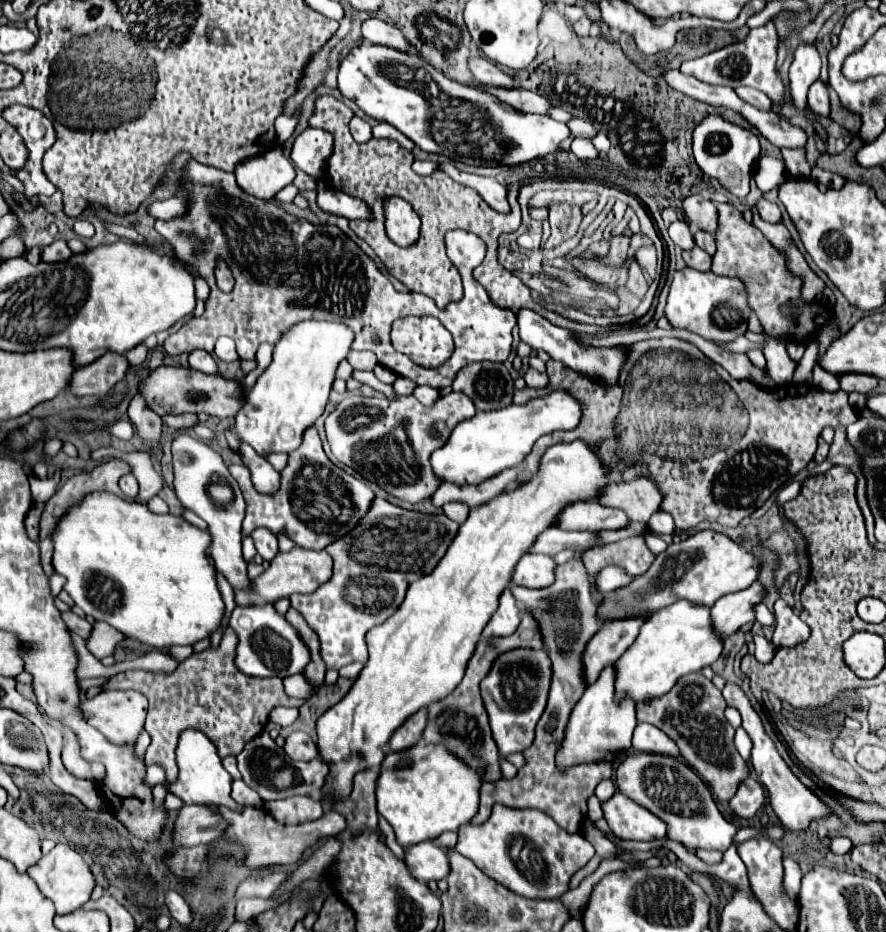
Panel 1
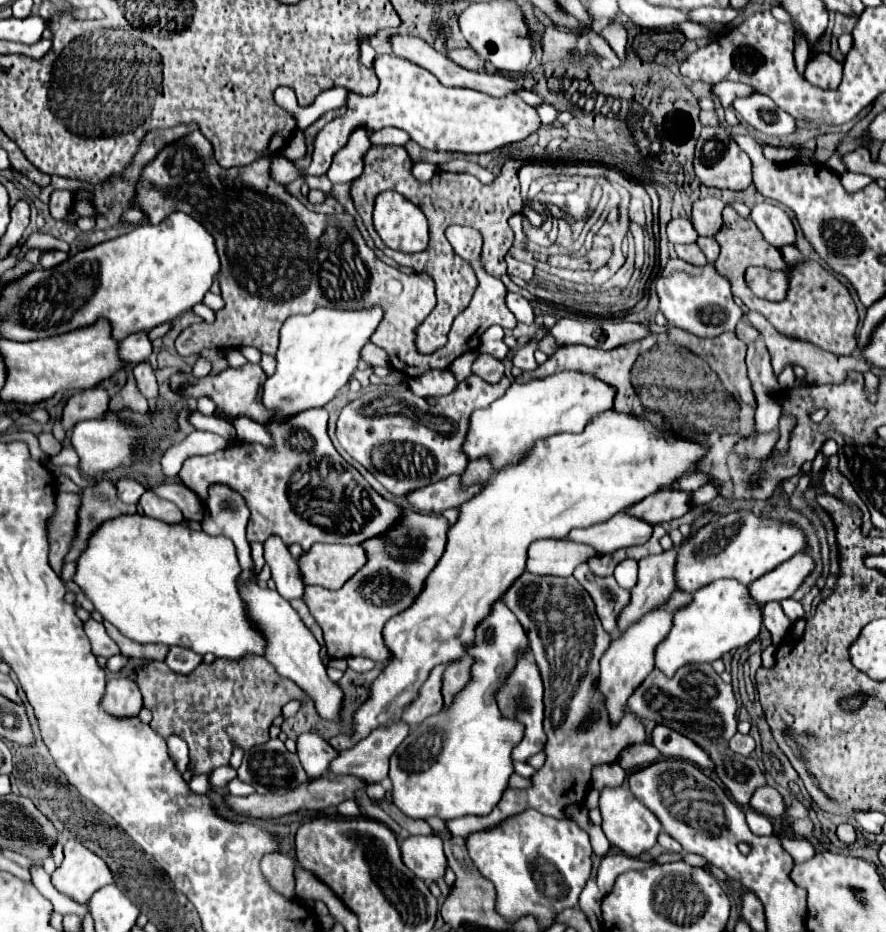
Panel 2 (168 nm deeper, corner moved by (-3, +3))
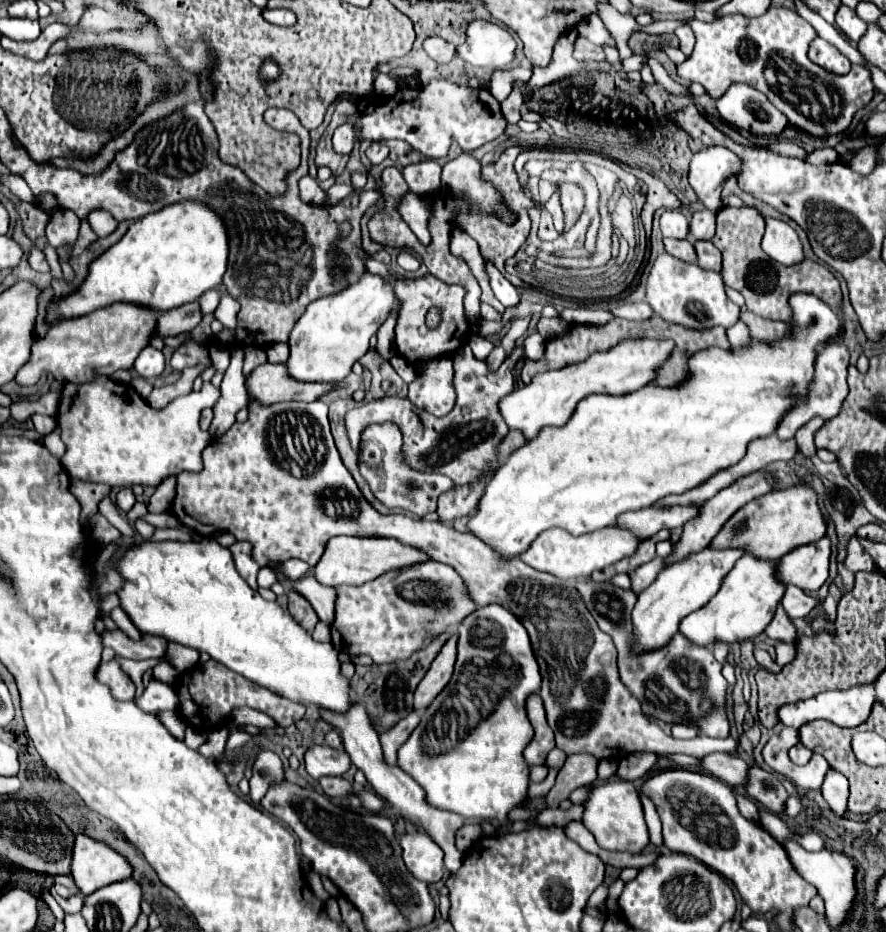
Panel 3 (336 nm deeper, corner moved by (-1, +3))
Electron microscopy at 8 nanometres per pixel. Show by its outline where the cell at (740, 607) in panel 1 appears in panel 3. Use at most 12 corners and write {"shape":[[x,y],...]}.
{"shape":[[830,541],[778,559],[778,579],[816,591],[828,579]]}

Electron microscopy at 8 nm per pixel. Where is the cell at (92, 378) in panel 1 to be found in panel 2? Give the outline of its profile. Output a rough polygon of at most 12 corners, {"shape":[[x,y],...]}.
{"shape":[[146,331],[132,333],[120,343],[120,357],[130,365],[152,353]]}

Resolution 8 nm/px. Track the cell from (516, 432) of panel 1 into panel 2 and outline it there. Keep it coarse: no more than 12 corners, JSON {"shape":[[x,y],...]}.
{"shape":[[578,371],[512,383],[474,411],[464,451],[496,471],[580,433],[616,389]]}

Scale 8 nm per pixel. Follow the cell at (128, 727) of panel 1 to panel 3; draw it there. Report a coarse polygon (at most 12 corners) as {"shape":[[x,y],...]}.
{"shape":[[116,659],[100,663],[98,681],[114,699],[132,701],[136,687]]}

